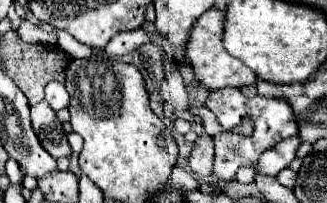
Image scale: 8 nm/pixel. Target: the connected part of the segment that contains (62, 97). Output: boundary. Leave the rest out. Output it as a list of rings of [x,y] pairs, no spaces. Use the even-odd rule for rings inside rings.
[[[50,81],[46,85],[46,101],[50,103],[50,107],[54,111],[60,111],[60,109],[66,109],[68,103],[70,103],[70,95],[66,91],[66,87],[58,81]]]

